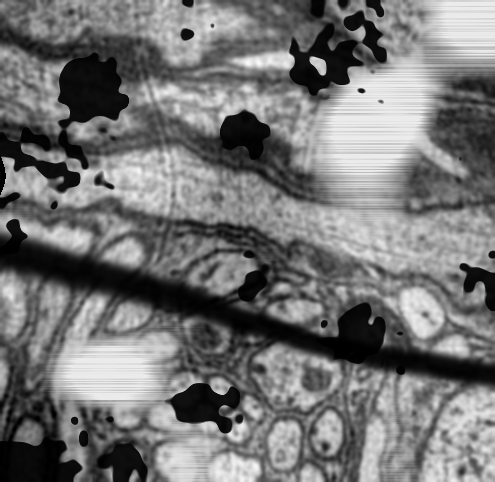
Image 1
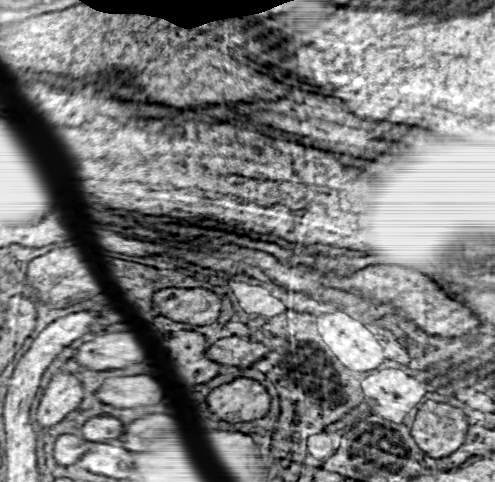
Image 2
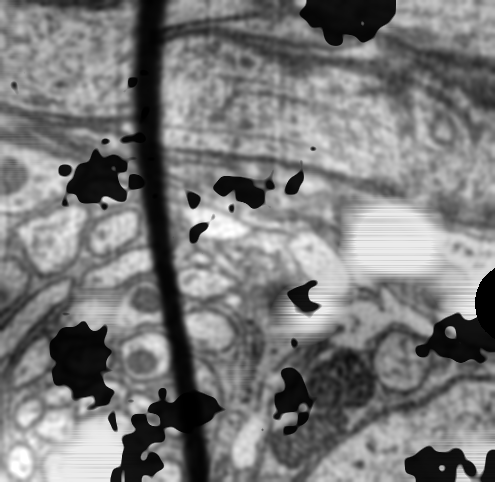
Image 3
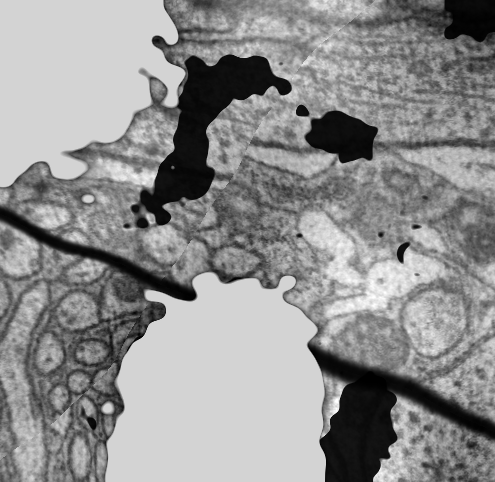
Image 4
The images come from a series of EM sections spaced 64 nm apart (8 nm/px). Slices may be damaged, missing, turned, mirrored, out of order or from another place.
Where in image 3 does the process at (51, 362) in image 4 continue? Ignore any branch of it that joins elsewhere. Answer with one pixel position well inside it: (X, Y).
(36, 361)

